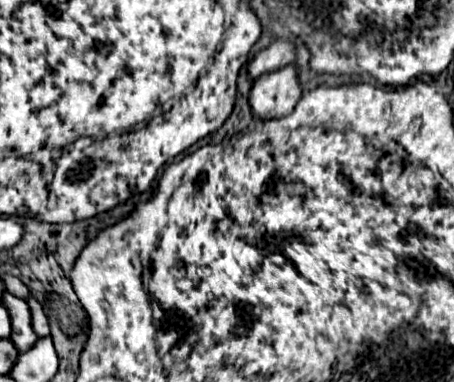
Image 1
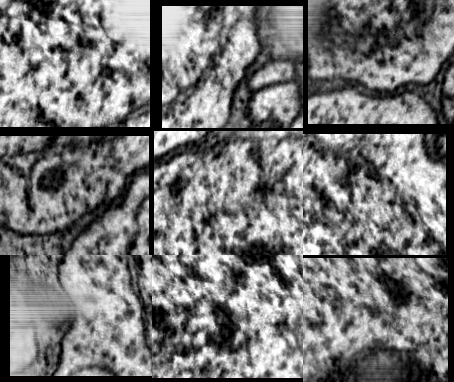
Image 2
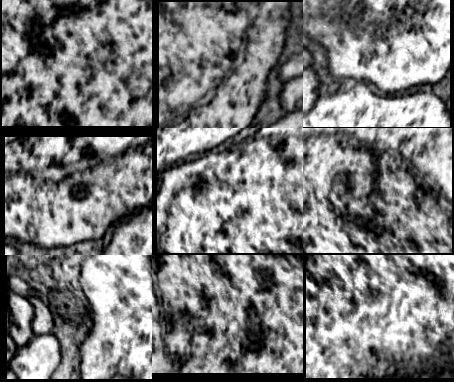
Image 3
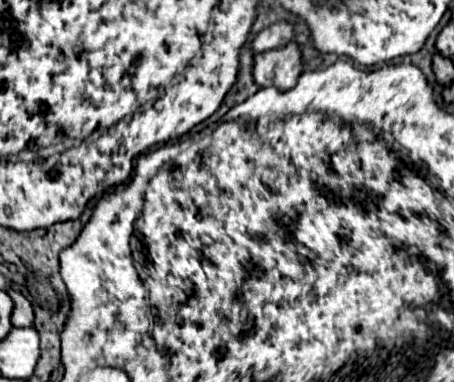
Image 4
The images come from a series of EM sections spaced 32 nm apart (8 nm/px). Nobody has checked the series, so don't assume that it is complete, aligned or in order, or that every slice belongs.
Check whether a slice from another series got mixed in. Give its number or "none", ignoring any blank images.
none

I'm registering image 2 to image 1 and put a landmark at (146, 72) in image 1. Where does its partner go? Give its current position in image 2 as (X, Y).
(124, 72)

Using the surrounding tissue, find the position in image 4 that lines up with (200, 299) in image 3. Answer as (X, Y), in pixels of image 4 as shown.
(186, 290)

